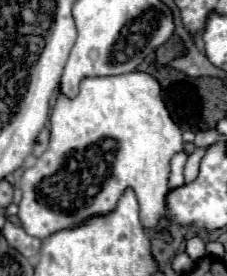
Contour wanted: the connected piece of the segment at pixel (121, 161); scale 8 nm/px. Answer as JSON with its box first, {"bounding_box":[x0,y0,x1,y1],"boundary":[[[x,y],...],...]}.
{"bounding_box":[18,73,182,241],"boundary":[[[130,73],[84,79],[80,83],[80,93],[74,99],[58,93],[56,105],[50,113],[50,145],[38,157],[36,165],[26,169],[22,175],[22,201],[18,211],[22,227],[28,235],[44,241],[60,229],[74,229],[92,217],[112,213],[126,189],[132,189],[140,203],[140,221],[144,229],[158,233],[160,221],[168,215],[166,195],[170,193],[170,159],[182,149],[182,131],[170,119],[170,113],[160,97],[160,85],[152,75]]]}

